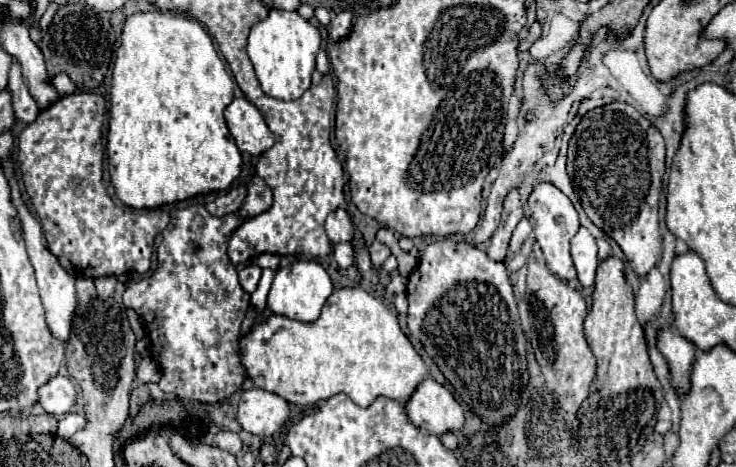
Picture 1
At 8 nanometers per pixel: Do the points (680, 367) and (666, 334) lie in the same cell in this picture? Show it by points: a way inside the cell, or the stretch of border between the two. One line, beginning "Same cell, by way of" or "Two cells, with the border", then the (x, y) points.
Same cell, by way of (671, 352)

